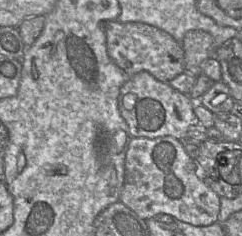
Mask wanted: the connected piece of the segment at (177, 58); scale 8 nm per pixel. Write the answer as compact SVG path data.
M118 20L106 21L104 30L109 57L128 76L146 71L157 80L168 83L185 72L183 49L167 32L145 23L122 23Z

